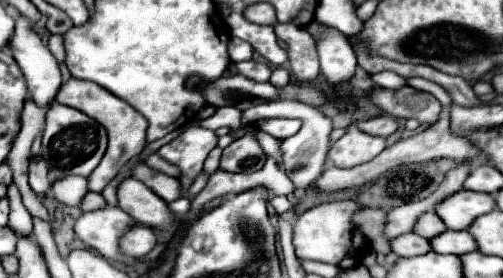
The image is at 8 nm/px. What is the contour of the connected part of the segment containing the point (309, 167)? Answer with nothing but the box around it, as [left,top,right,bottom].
[241,100,331,192]

